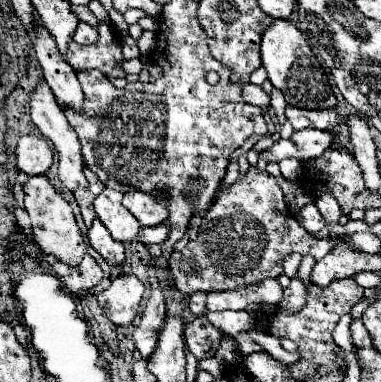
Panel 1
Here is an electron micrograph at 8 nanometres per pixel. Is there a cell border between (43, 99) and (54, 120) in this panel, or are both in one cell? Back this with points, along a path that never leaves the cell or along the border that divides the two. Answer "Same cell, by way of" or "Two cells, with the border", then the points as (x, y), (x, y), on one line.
Same cell, by way of (49, 109)

